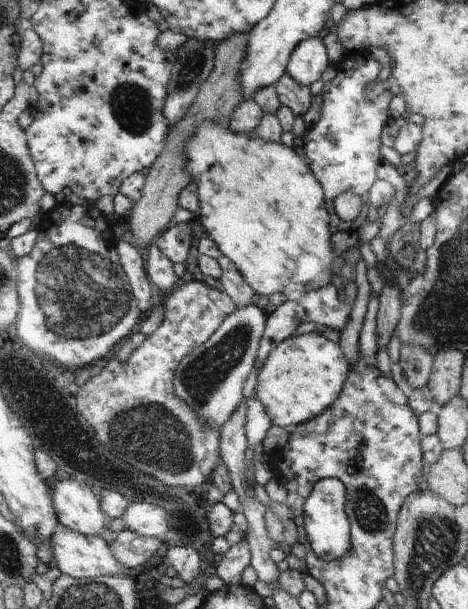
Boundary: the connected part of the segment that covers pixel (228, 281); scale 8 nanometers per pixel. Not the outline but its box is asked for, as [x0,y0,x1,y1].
[218,255,254,308]

